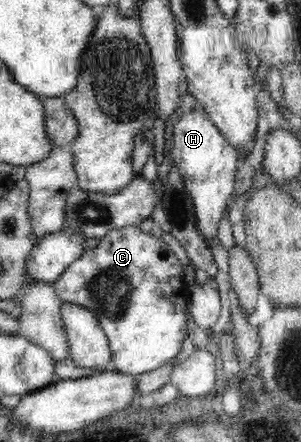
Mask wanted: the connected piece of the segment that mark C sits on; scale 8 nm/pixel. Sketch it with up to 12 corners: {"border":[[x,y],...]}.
{"border":[[109,230],[52,285],[96,314],[114,370],[166,366],[187,336],[181,262]]}

